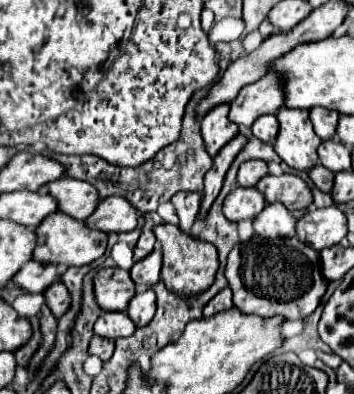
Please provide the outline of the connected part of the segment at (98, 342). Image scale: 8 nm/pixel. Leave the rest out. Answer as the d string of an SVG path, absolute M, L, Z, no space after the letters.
M98 335L92 337L92 341L90 341L90 355L96 355L102 361L108 361L112 357L112 353L114 353L114 341L112 339L102 339Z

